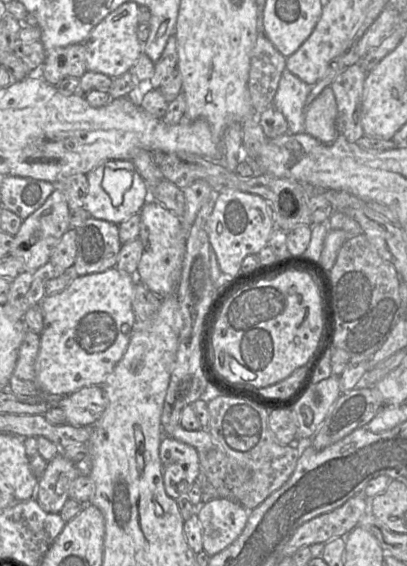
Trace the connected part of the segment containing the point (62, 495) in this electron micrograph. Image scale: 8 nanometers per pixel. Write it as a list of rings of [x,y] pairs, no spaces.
[[[58,453],[48,462],[47,468],[31,499],[35,499],[40,507],[48,513],[59,513],[69,499],[72,482],[80,476],[76,465]]]

